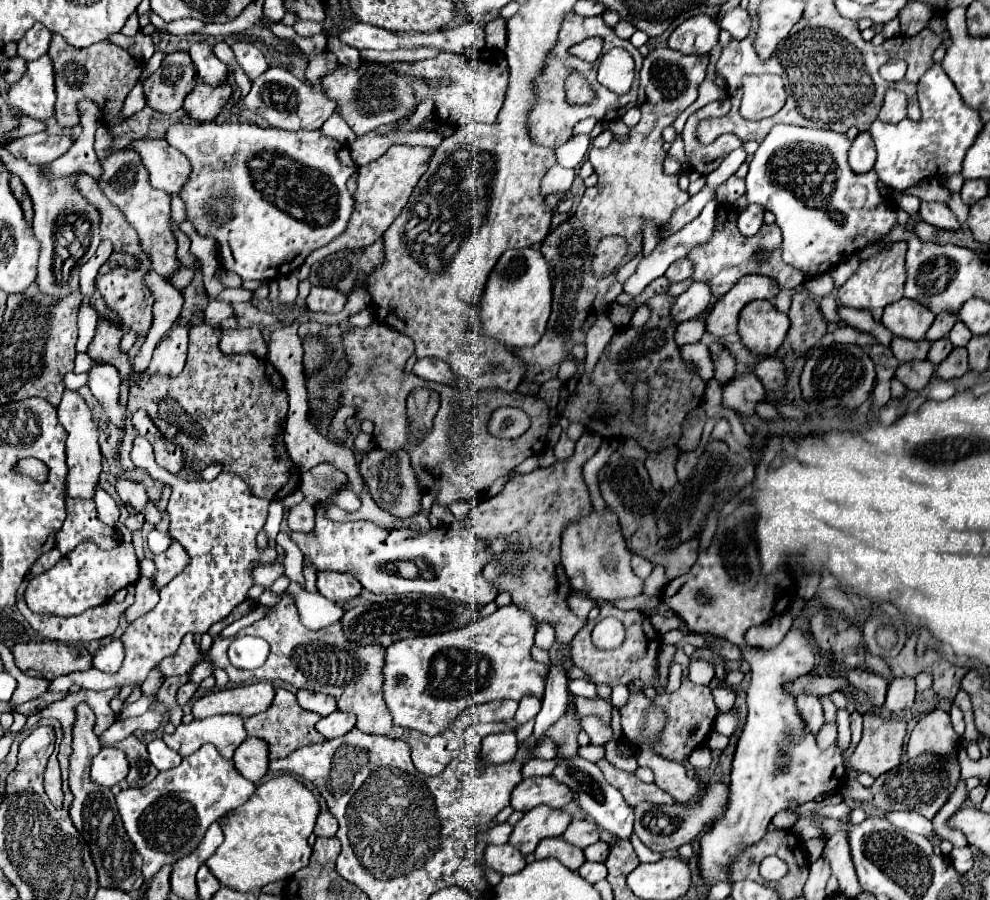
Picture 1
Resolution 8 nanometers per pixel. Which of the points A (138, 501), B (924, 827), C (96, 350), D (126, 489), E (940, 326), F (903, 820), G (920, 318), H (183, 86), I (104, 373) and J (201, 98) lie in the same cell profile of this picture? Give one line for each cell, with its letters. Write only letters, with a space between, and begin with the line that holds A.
A D
B F
C
E
G
H
I
J

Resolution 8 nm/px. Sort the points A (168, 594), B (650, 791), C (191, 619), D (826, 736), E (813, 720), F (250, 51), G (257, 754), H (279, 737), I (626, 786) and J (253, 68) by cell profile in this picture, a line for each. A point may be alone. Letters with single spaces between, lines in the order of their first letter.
A C
B I
D
E
F J
G
H

